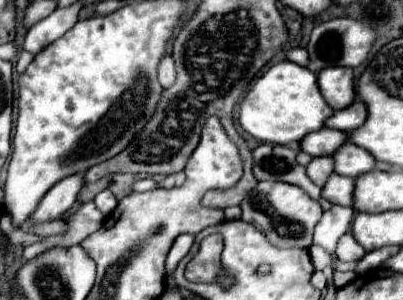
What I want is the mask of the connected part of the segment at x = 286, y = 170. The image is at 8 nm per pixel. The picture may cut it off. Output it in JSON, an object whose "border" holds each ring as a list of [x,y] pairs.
{"border":[[[259,144],[253,150],[253,172],[257,180],[277,180],[287,182],[303,188],[311,198],[319,200],[321,190],[309,180],[305,174],[305,166],[297,164],[297,152],[289,146],[275,146],[275,144]]]}

